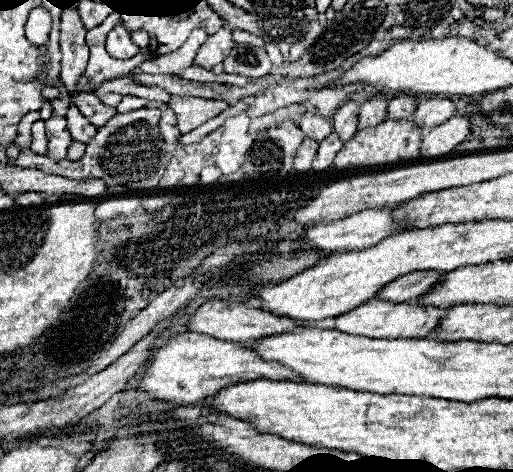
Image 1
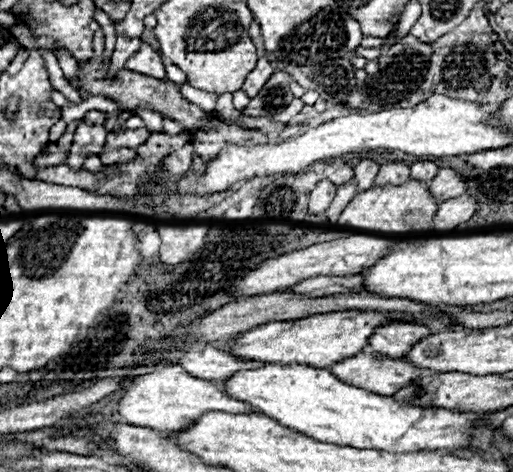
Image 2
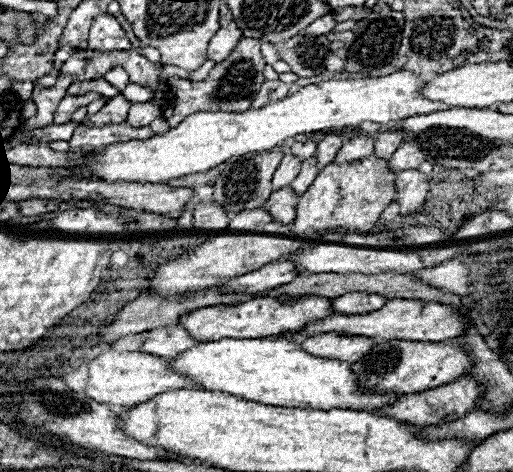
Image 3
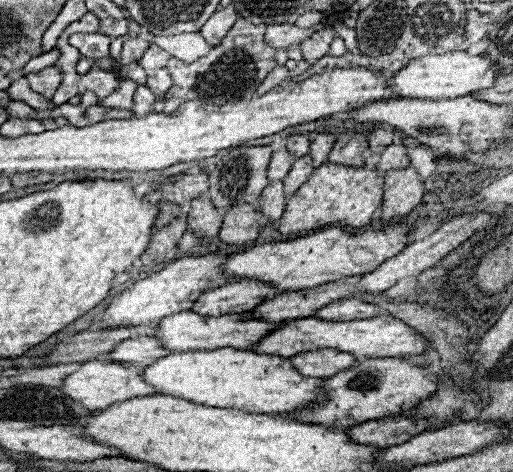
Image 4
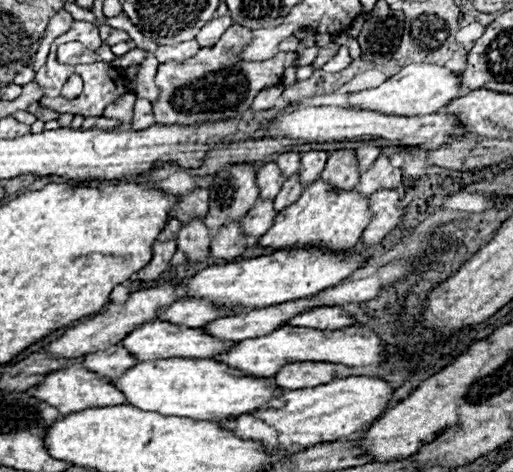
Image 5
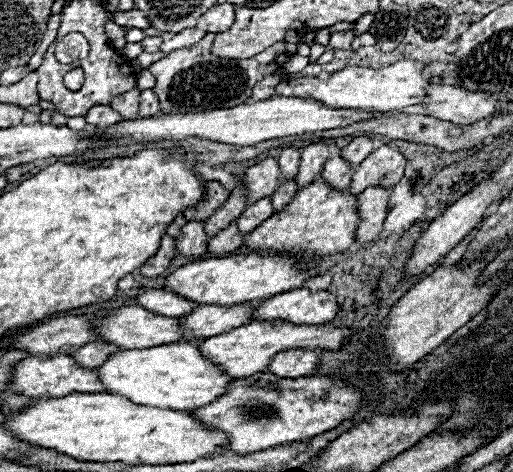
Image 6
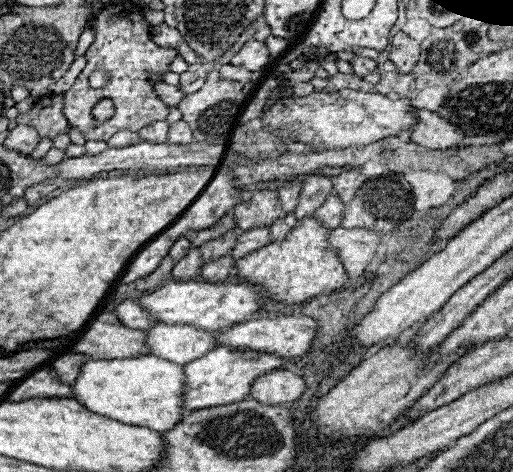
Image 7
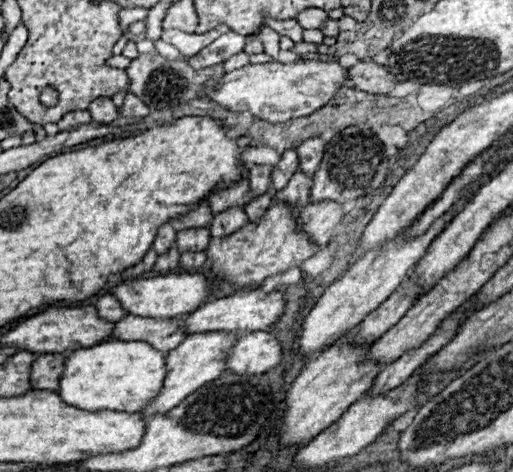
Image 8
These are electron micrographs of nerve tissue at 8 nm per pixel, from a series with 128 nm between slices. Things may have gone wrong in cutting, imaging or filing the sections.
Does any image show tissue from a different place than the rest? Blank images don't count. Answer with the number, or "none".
none

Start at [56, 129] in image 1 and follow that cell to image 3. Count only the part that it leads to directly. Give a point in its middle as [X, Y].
[65, 113]

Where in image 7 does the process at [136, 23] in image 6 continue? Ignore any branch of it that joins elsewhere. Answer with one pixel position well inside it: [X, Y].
[164, 36]

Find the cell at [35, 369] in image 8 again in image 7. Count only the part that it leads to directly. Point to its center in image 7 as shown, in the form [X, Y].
[68, 367]

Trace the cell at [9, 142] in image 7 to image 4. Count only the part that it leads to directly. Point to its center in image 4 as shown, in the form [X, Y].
[14, 128]

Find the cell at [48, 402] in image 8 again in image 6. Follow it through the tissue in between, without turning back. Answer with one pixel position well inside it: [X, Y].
[95, 428]

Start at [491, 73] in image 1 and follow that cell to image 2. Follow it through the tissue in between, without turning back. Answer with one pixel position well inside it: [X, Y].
[442, 127]

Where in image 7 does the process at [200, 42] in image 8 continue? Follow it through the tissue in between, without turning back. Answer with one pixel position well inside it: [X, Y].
[243, 75]

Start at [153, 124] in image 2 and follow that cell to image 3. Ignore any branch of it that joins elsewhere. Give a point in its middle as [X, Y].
[117, 77]

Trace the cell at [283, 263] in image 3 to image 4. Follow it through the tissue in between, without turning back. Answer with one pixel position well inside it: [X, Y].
[237, 297]

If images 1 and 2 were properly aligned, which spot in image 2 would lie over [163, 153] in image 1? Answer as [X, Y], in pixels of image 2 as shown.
[188, 189]

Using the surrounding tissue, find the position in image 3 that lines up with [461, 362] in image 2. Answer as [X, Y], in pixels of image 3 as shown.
[442, 325]

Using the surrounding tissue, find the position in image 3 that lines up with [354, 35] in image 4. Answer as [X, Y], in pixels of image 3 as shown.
[354, 47]

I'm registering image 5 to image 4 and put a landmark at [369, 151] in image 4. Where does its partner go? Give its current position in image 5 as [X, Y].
[365, 162]

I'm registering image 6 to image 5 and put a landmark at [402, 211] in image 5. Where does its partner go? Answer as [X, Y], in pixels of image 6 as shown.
[406, 200]

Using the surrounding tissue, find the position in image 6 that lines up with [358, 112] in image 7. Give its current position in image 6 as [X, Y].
[348, 84]

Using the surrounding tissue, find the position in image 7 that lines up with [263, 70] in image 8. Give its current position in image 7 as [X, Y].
[298, 99]

